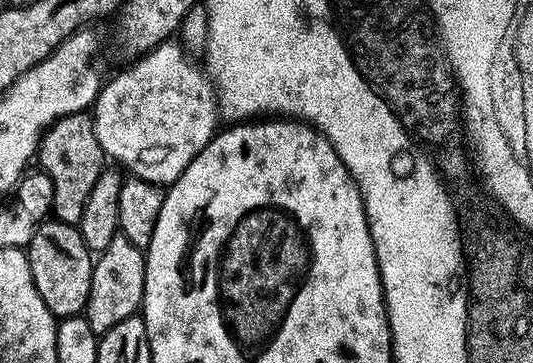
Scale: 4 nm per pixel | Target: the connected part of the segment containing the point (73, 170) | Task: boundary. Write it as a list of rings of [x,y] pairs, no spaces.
[[[90,112],[60,117],[44,130],[37,152],[38,168],[47,173],[53,187],[51,207],[58,220],[78,226],[85,199],[93,191],[97,175],[105,168],[105,154],[101,143],[97,143],[95,118]]]

